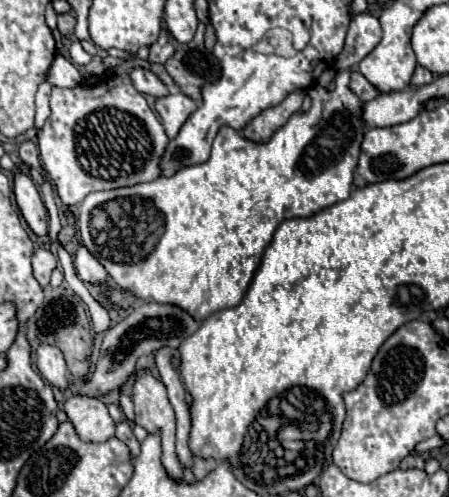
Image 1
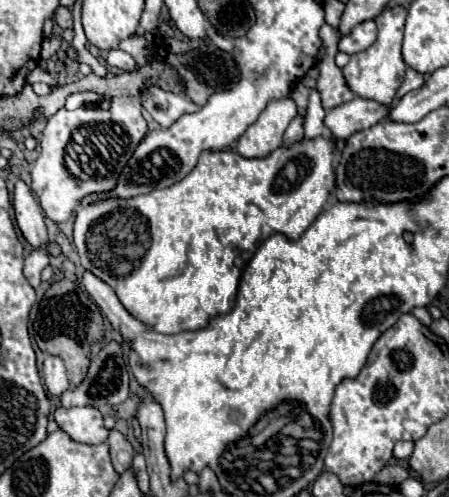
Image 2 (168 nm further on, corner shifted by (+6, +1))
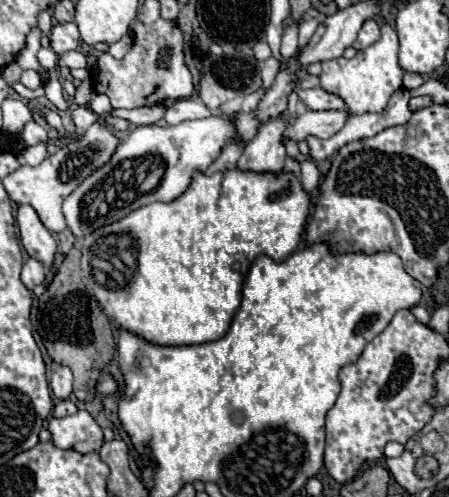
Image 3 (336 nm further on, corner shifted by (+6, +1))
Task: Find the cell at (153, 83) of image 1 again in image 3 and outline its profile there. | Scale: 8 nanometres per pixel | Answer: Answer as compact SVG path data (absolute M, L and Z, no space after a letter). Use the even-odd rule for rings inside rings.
M126 35L126 37L122 37L120 41L112 43L110 49L108 49L108 53L110 53L114 59L122 59L122 57L130 51L130 47L132 47L132 39Z

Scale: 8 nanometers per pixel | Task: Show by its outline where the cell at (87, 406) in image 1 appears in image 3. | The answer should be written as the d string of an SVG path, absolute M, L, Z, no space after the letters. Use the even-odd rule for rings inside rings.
M80 409L76 415L52 417L48 425L52 441L60 449L76 449L80 453L96 451L104 443L102 427L92 419L86 409Z

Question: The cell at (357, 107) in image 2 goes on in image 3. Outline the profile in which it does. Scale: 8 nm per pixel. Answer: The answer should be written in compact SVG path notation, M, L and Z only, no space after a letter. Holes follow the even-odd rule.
M348 109L340 111L306 111L296 119L294 125L286 125L284 137L292 137L294 141L306 139L306 135L316 135L320 139L330 139L336 135L344 123L348 121Z

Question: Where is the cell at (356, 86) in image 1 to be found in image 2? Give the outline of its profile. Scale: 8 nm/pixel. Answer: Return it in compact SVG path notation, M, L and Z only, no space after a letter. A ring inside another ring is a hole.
M322 25L320 39L322 39L320 57L318 57L320 77L316 83L316 91L320 93L322 107L332 109L332 107L338 107L346 101L352 101L356 95L348 89L348 85L342 77L342 71L336 67L335 56L338 52L337 43L340 39L338 31L330 25Z

